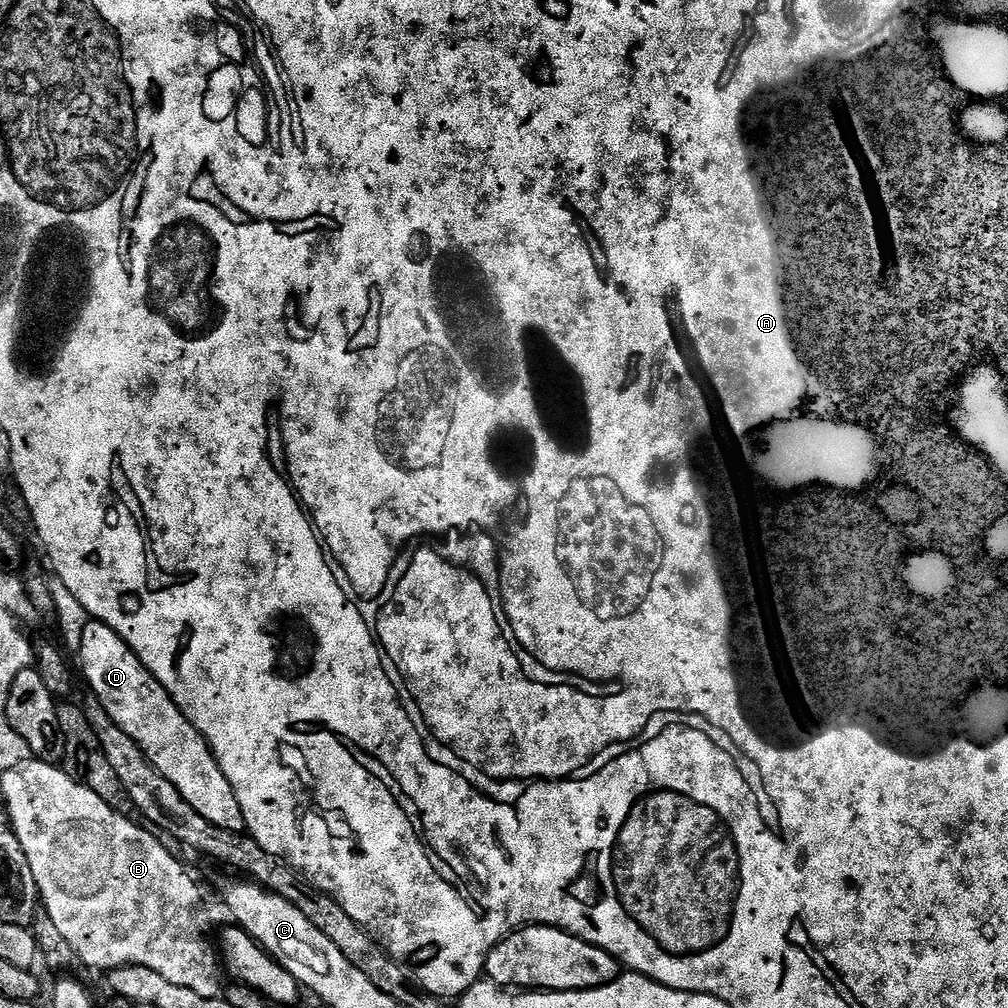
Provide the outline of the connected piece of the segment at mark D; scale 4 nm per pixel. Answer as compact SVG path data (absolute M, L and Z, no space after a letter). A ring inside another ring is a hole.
M90 622L84 631L78 655L84 676L92 687L89 688L91 695L97 696L110 718L114 718L114 722L122 726L134 742L138 742L144 757L167 780L174 782L178 794L182 794L182 798L186 798L202 818L214 822L214 826L222 826L222 830L245 831L242 806L238 806L238 798L234 798L234 790L226 774L222 774L208 741L180 713L168 691L132 653L131 646L110 626Z

